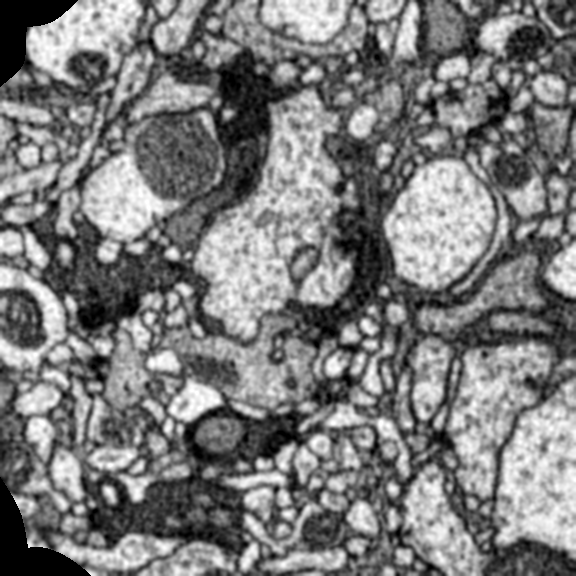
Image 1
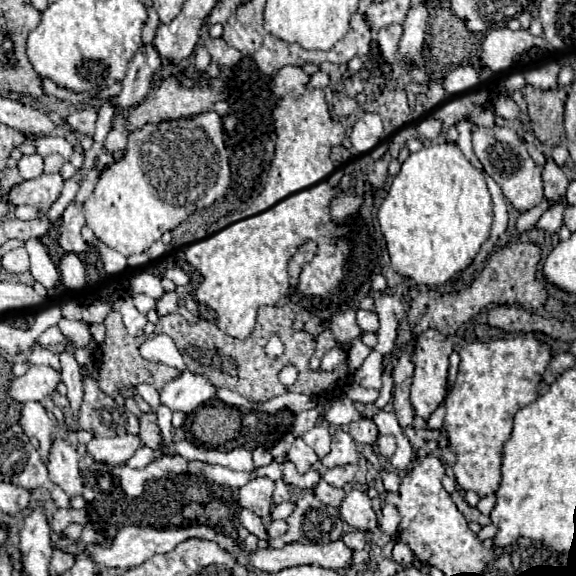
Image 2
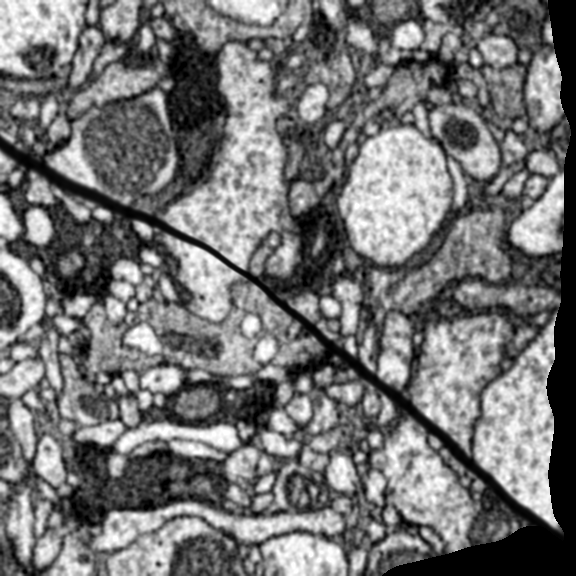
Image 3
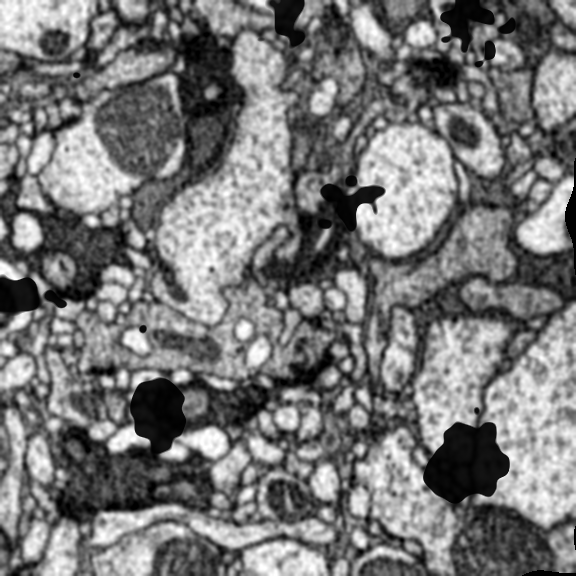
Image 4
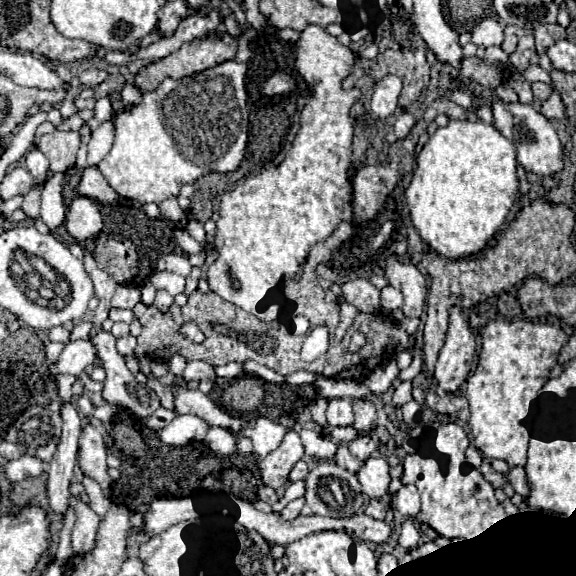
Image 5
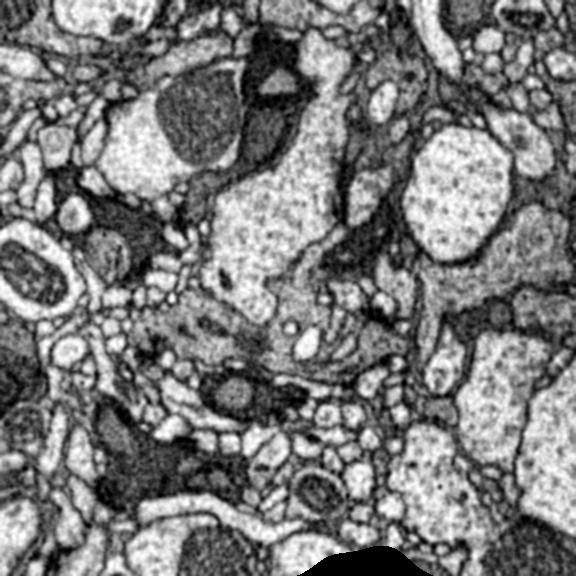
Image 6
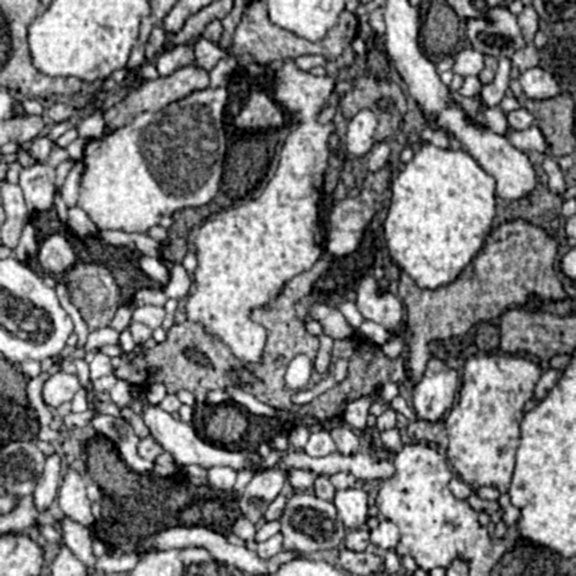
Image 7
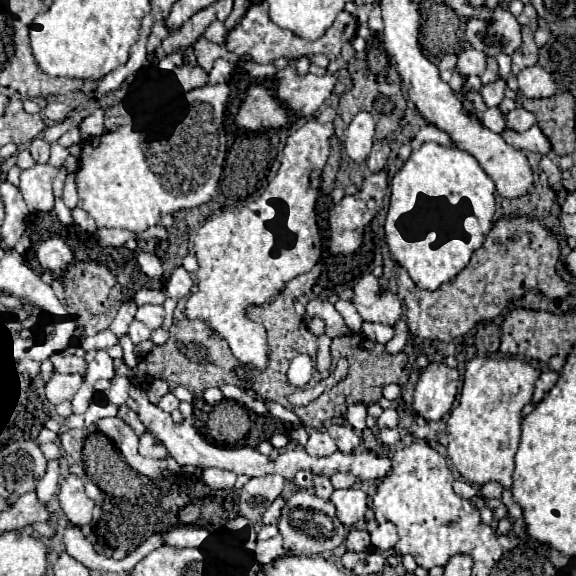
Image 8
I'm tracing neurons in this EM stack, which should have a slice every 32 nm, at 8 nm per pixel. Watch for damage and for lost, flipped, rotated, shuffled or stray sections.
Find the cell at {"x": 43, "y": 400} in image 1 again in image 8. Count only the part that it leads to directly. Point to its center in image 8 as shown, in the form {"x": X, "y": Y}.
{"x": 61, "y": 388}

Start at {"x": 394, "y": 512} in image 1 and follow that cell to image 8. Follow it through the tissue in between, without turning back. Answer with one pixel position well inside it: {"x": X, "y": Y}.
{"x": 386, "y": 536}

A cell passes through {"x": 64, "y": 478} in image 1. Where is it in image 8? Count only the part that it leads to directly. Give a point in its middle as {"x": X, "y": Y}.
{"x": 77, "y": 506}

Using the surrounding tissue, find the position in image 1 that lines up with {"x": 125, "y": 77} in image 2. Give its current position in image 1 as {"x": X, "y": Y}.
{"x": 122, "y": 71}

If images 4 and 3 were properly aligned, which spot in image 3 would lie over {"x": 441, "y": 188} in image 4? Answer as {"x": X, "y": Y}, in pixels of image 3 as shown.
{"x": 434, "y": 189}

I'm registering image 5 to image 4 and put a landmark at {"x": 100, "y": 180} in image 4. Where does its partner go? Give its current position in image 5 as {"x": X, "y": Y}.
{"x": 161, "y": 170}

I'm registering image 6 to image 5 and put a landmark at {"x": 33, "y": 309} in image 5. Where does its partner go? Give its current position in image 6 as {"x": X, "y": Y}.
{"x": 23, "y": 303}

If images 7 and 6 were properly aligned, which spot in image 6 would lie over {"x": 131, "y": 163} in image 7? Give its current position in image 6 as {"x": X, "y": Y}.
{"x": 151, "y": 126}

